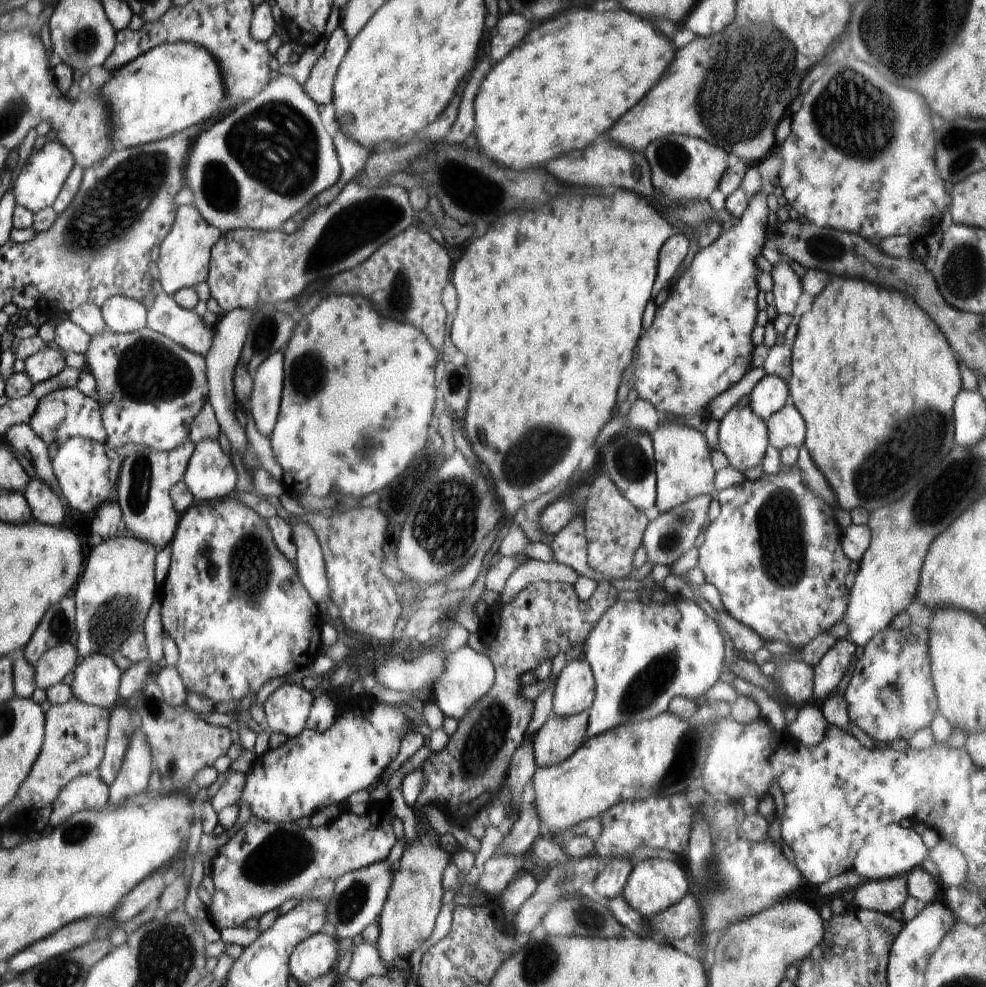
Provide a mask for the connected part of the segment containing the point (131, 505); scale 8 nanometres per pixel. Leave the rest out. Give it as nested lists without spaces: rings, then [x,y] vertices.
[[[190,440],[180,443],[168,452],[156,451],[140,444],[134,446],[125,458],[118,481],[118,505],[127,529],[134,537],[160,548],[172,542],[179,522],[176,508],[172,508],[170,495],[173,486],[184,480],[194,450],[195,444]]]

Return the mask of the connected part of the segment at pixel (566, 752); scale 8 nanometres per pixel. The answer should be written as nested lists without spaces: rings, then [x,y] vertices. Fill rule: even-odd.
[[[554,711],[551,712],[547,722],[535,734],[532,750],[536,767],[554,767],[570,758],[574,751],[586,740],[589,711],[571,717],[559,717]]]

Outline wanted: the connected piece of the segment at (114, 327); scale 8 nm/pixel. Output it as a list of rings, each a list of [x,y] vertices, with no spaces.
[[[112,295],[101,306],[101,314],[112,333],[127,334],[147,327],[146,307],[130,297]]]

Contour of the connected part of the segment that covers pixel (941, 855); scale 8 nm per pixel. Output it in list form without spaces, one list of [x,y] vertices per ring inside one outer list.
[[[941,841],[932,850],[929,857],[940,870],[940,875],[945,887],[958,886],[968,878],[967,861],[963,852],[947,841]]]

